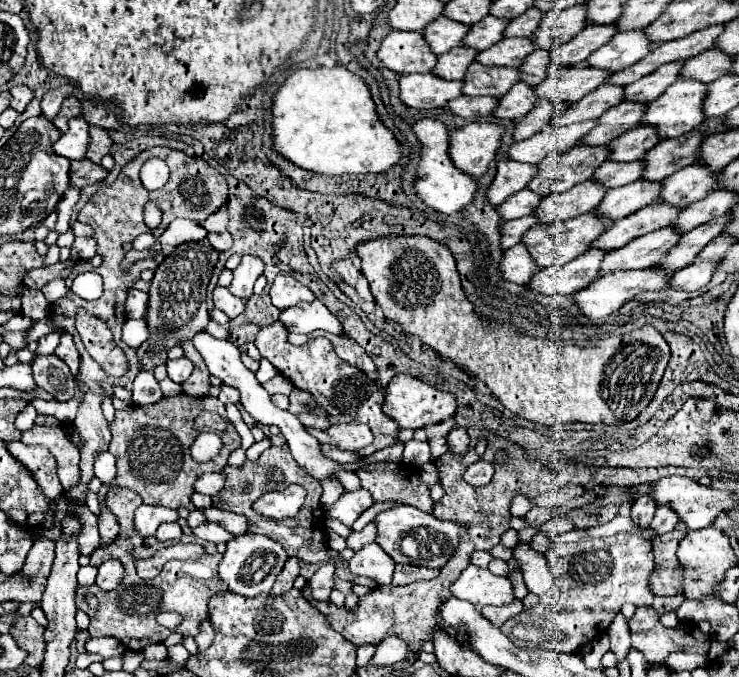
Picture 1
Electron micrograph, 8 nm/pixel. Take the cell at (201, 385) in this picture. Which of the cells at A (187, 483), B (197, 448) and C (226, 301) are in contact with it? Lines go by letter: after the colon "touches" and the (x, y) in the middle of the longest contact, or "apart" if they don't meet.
A: touches (195, 396)
B: apart
C: apart

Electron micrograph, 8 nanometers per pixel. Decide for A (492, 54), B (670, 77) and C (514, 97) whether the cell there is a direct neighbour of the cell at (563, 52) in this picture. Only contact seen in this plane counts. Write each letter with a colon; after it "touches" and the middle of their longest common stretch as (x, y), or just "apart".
A: apart
B: apart
C: apart

